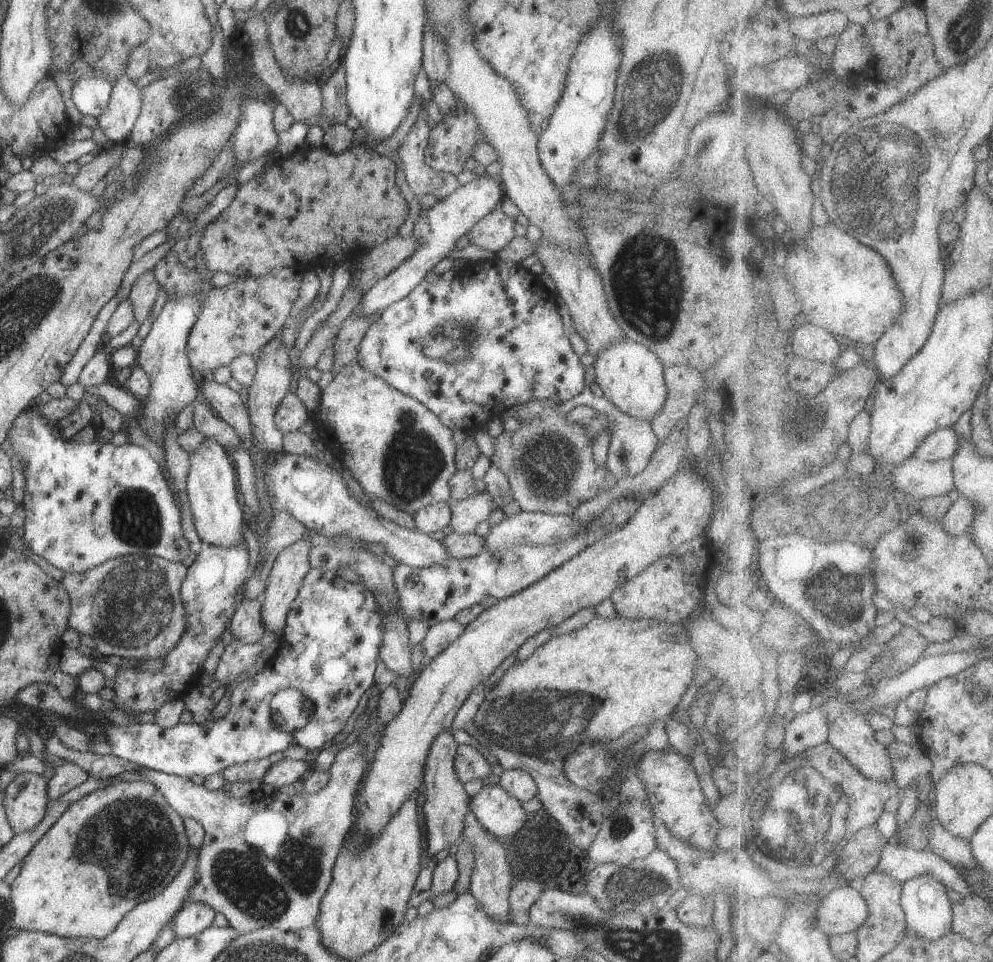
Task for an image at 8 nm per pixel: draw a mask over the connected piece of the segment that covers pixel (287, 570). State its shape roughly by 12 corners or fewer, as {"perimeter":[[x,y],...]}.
{"perimeter":[[308,540],[278,554],[261,602],[265,628],[281,641],[288,611],[311,569]]}

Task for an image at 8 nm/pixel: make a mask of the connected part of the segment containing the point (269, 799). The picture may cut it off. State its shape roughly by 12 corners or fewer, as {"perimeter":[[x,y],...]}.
{"perimeter":[[366,744],[320,792],[236,798],[136,768],[204,828],[196,882],[239,934],[312,927]]}

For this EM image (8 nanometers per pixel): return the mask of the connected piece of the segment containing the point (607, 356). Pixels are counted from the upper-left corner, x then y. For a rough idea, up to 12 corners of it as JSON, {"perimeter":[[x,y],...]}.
{"perimeter":[[624,337],[594,362],[620,412],[651,423],[664,408],[664,365]]}

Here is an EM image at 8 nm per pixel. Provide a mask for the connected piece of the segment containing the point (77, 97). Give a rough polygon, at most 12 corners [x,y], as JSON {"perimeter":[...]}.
{"perimeter":[[90,74],[72,86],[72,102],[82,115],[108,110],[113,84]]}

